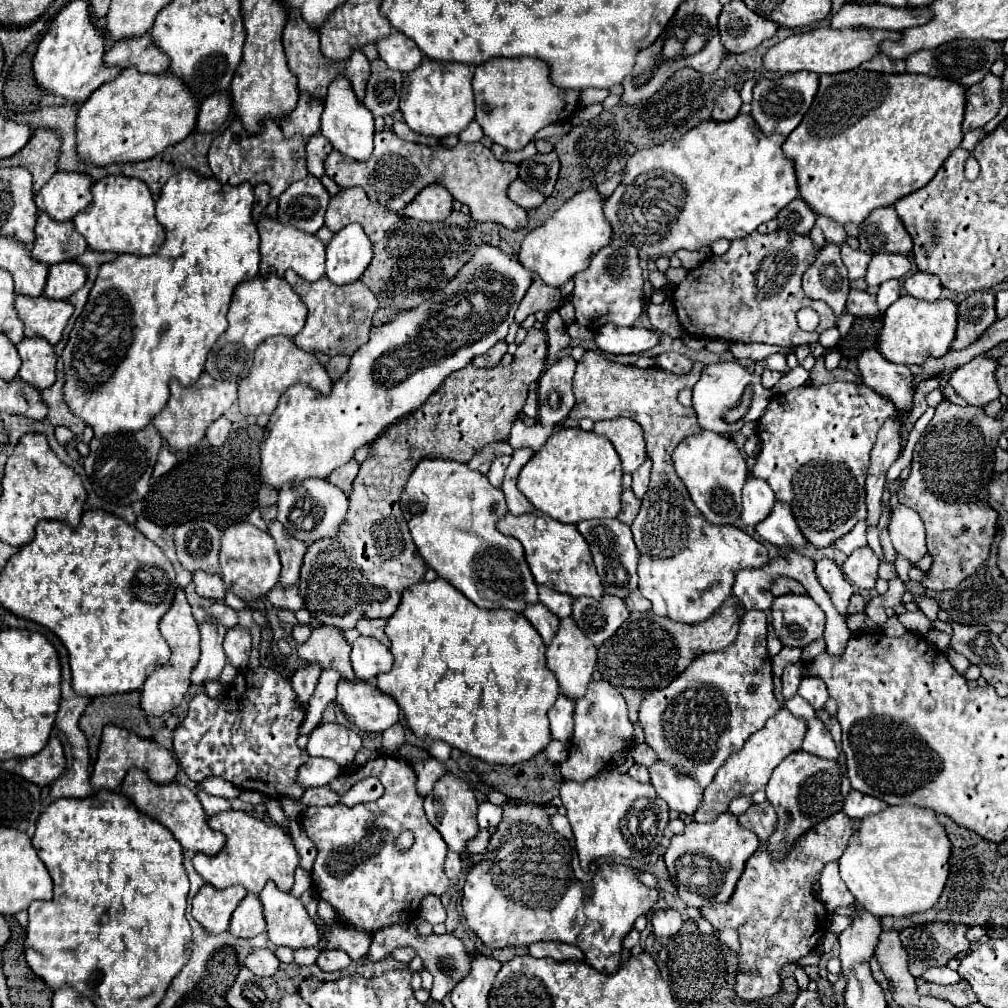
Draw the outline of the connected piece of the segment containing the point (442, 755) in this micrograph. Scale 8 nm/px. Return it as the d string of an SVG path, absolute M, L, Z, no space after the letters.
M434 741L428 751L431 757L444 762L450 758L451 747L443 741Z

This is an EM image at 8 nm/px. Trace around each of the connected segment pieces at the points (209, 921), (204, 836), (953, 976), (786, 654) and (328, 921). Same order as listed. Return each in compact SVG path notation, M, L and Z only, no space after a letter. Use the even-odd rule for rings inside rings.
M205 884L193 898L191 914L209 934L223 934L227 932L231 914L239 906L243 896L247 896L247 890L243 890L243 886L217 890L211 884Z
M131 768L121 784L121 792L137 806L137 810L145 812L147 816L151 816L151 818L159 820L163 826L167 826L187 852L205 852L209 856L215 856L223 848L225 836L209 828L201 802L187 786L177 784L177 782L155 784L147 778L147 774L143 774L137 768Z
M941 966L941 968L931 968L927 972L923 972L923 978L929 980L929 982L935 982L935 984L953 984L953 982L959 982L961 976L947 968L947 966Z
M783 646L783 650L771 658L775 696L780 705L783 705L784 702L780 683L784 668L793 662L799 662L799 660L801 660L801 648L787 648L787 646Z
M319 900L319 906L317 906L317 916L325 922L325 926L321 928L321 940L325 940L325 946L321 952L327 952L327 950L345 950L349 954L349 958L353 960L359 960L363 954L367 954L369 950L369 934L365 932L359 932L355 928L349 928L339 922L339 918L335 916L335 910Z

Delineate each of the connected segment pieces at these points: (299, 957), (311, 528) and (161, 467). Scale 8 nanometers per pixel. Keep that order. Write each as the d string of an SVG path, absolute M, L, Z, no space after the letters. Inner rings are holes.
M321 942L317 944L317 946L313 946L313 948L301 948L301 950L294 951L294 961L300 966L310 966L315 963L317 960L317 956L319 956L319 946L321 946Z
M309 478L299 488L283 486L277 500L277 520L293 538L299 538L299 542L307 546L311 542L317 542L319 538L337 538L339 526L343 524L347 510L349 510L347 496L327 480L319 478Z
M161 448L159 458L157 458L157 464L155 464L155 470L153 470L153 476L159 478L159 476L167 474L175 466L175 462L177 462L175 454L171 450L167 450L167 448Z

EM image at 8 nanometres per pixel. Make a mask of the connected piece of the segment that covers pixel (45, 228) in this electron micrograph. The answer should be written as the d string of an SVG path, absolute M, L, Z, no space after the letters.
M43 212L37 218L35 236L31 258L47 266L77 260L87 250L87 242L75 230L73 222L55 222Z

